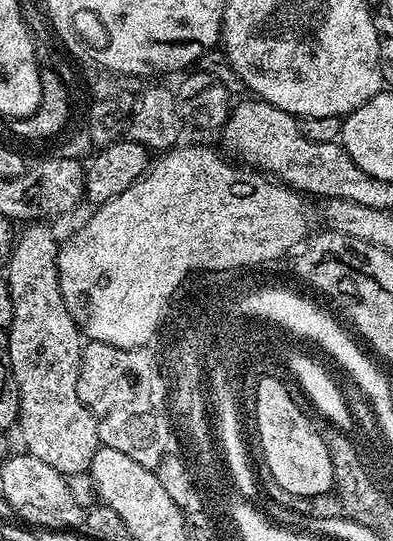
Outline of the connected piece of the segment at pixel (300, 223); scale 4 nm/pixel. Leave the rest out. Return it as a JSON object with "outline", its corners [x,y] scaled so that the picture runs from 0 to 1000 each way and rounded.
{"outline":[[[450,270],[430,277],[425,285],[384,303],[366,325],[359,327],[321,357],[290,364],[277,375],[252,377],[244,390],[224,405],[224,414],[196,431],[186,442],[160,444],[148,475],[148,505],[153,506],[153,532],[158,549],[168,556],[168,571],[178,586],[188,586],[196,604],[226,628],[247,634],[277,634],[293,641],[351,641],[389,632],[402,601],[399,584],[417,569],[417,553],[438,540],[438,532],[458,523],[461,508],[468,501],[481,501],[499,494],[601,494],[601,486],[651,486],[664,475],[674,477],[682,490],[700,488],[730,468],[740,457],[761,458],[766,451],[786,440],[784,427],[784,375],[761,353],[723,344],[710,335],[695,335],[684,325],[621,305],[603,305],[593,296],[573,290],[557,277],[537,279],[529,272],[468,272]]]}

